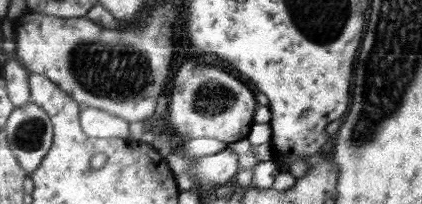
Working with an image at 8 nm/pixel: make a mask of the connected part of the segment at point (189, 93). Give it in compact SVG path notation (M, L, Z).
M187 59L173 79L173 91L168 108L169 123L185 137L209 137L226 144L248 136L253 116L259 106L256 96L233 74L206 63Z

